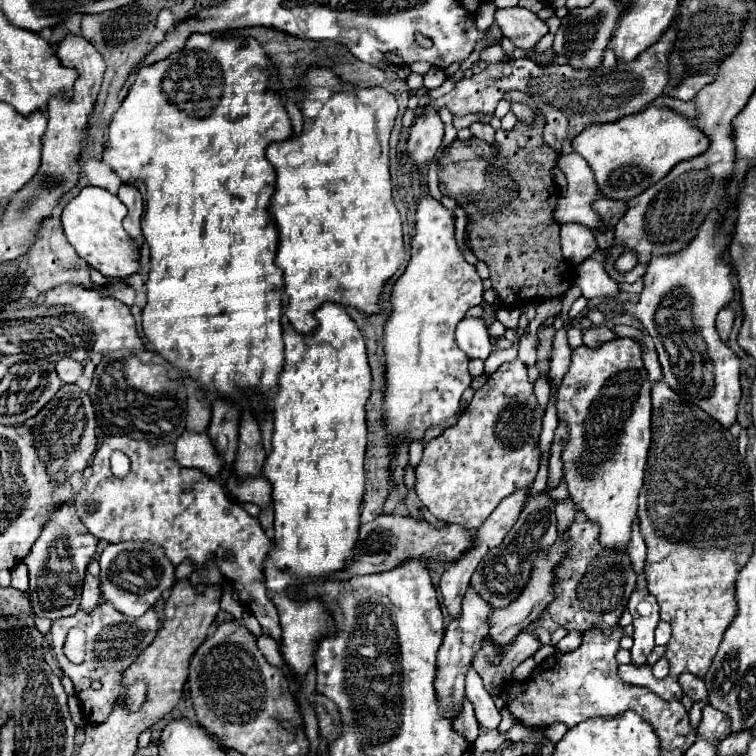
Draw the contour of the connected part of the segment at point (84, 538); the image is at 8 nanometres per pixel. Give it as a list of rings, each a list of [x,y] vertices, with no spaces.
[[[71,503],[59,507],[53,517],[45,523],[39,539],[35,541],[25,565],[29,567],[29,599],[37,617],[47,617],[51,621],[59,617],[75,615],[79,609],[79,595],[83,587],[85,567],[95,553],[97,539],[85,529]]]

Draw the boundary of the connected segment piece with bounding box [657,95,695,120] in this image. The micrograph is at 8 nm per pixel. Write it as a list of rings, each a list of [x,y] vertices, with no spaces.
[[[661,95],[661,97],[657,99],[657,105],[665,105],[665,107],[677,111],[679,115],[683,115],[683,117],[687,117],[687,119],[690,120],[693,120],[693,117],[695,117],[695,101],[687,101],[687,103],[685,103],[685,101],[679,101],[679,99]]]

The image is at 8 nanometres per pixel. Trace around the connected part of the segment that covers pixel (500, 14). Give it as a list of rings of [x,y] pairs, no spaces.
[[[507,7],[495,11],[495,21],[501,29],[501,33],[513,41],[515,47],[521,47],[527,51],[529,57],[533,57],[537,63],[551,63],[551,57],[541,57],[535,53],[529,53],[535,43],[549,31],[547,23],[539,19],[533,11],[525,7]]]

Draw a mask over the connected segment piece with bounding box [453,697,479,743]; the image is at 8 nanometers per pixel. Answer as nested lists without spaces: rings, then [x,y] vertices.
[[[465,697],[465,701],[463,701],[463,711],[461,711],[461,715],[457,717],[457,721],[453,723],[453,727],[455,727],[457,731],[461,731],[469,743],[475,741],[479,723],[475,723],[475,713],[473,713],[471,701],[469,701],[467,697]]]

